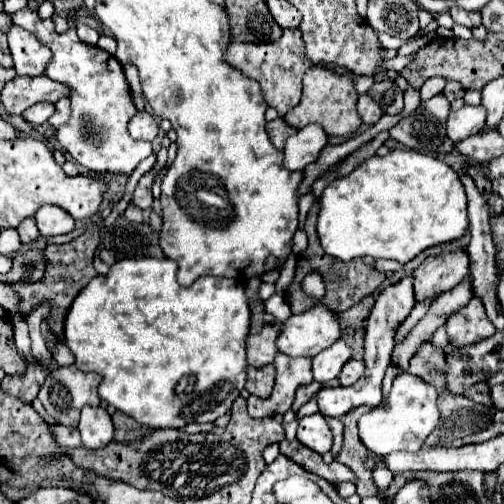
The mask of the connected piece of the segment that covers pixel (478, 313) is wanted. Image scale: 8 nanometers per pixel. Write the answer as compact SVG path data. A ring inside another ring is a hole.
M476 296L470 300L470 304L464 310L458 310L448 318L446 330L450 344L454 346L456 346L456 338L458 338L458 346L470 346L472 342L480 342L496 332L496 328L486 316L484 304Z

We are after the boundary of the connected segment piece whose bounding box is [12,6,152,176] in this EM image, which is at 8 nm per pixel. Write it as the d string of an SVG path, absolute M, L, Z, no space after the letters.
M28 6L12 14L12 22L28 32L32 32L44 46L48 46L54 54L52 62L46 68L46 76L70 88L72 114L66 126L56 130L56 140L60 146L84 168L94 170L98 174L124 174L128 176L134 168L152 154L152 144L134 140L128 134L128 122L138 112L132 102L130 86L124 78L124 70L120 62L98 46L84 44L76 36L76 26L70 26L64 34L54 30L54 22L50 18L42 20L38 10L30 10Z

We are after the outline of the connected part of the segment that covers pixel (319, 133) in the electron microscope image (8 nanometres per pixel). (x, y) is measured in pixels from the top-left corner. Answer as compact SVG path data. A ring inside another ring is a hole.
M308 124L286 140L284 146L284 166L288 170L304 170L308 164L316 162L322 148L328 144L328 134L322 126Z

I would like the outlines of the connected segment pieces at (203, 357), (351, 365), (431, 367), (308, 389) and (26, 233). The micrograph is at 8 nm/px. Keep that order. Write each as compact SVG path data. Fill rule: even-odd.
M134 258L134 260L120 260L114 266L110 266L110 272L106 276L96 276L72 302L68 314L66 314L66 344L76 356L76 366L84 372L96 372L104 380L100 384L100 398L112 404L116 410L122 410L130 414L138 424L146 424L150 428L184 428L190 422L214 422L218 416L226 414L232 406L232 402L240 396L246 384L246 338L250 332L250 306L248 298L244 296L244 286L240 282L232 282L232 278L200 278L190 288L184 288L176 282L176 262L170 258Z
M350 360L340 372L340 384L350 386L350 384L358 382L362 378L362 374L364 374L364 366L366 366L364 360Z
M430 340L424 342L424 346L420 346L420 350L412 356L408 374L420 376L424 382L434 386L438 394L446 392L448 384L444 382L444 350L434 346Z
M310 382L308 386L300 386L300 388L296 390L296 400L294 400L292 410L298 412L298 408L300 408L302 404L306 404L314 394L316 394L316 382Z
M26 218L26 220L22 222L22 226L20 226L20 228L16 228L16 230L18 230L20 240L22 240L24 244L30 244L30 242L34 242L34 240L40 236L40 232L38 232L38 228L36 228L36 220L34 220L34 218Z

